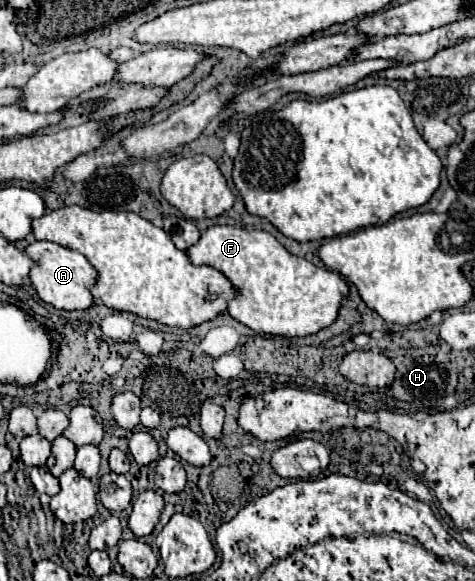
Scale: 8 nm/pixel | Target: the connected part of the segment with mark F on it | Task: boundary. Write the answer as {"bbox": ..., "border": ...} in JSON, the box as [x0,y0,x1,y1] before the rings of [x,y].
{"bbox":[186,226,350,338],"border":[[[210,226],[186,254],[192,264],[208,264],[226,274],[226,278],[240,290],[228,304],[228,314],[258,334],[288,338],[316,334],[338,318],[342,300],[350,290],[340,274],[290,254],[264,230]]]}

